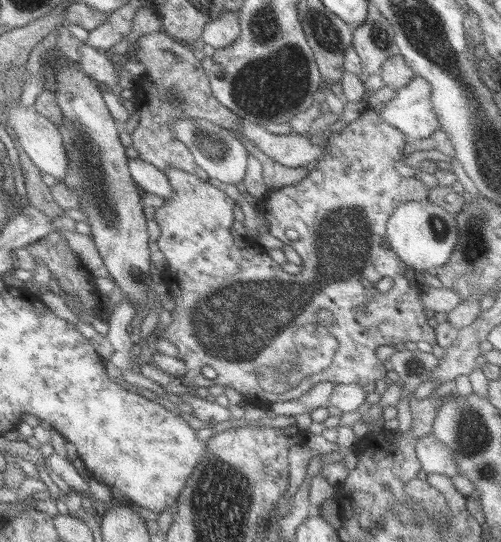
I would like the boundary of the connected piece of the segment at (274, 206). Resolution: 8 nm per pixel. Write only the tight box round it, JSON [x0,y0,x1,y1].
[153,102,436,408]

